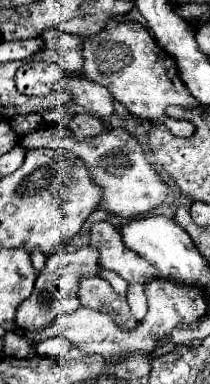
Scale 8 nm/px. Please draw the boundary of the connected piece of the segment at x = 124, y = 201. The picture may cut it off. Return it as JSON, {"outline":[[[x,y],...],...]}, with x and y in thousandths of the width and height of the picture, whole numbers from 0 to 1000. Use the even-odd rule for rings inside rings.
{"outline":[[[219,326],[219,331],[190,331],[190,336],[114,352],[114,362],[95,362],[95,372],[124,388],[238,383],[238,388],[276,388],[276,393],[333,393],[362,409],[400,414],[400,424],[419,430],[419,440],[438,451],[438,466],[495,497],[476,539],[514,555],[552,555],[552,560],[590,560],[590,565],[695,560],[705,549],[762,539],[819,492],[819,482],[800,471],[781,471],[771,456],[714,430],[667,367],[648,357],[610,352],[610,341],[571,336],[571,331],[505,336],[486,352],[457,352],[438,362],[371,372],[343,362],[343,352],[324,346],[314,331]]]}

